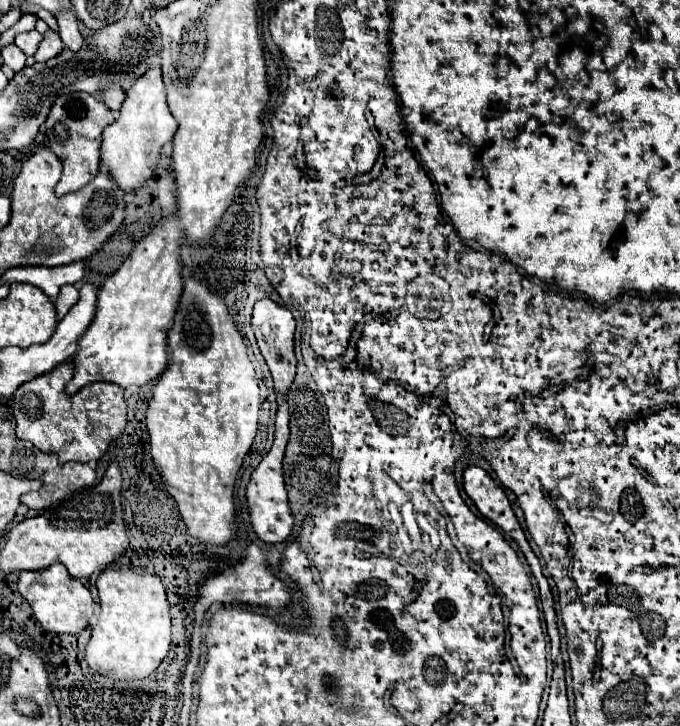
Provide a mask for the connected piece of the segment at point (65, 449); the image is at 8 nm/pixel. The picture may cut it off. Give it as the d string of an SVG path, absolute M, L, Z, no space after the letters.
M64 361L38 379L22 383L22 389L12 395L16 435L32 441L40 451L56 453L62 463L98 461L106 453L110 441L120 437L126 427L124 389L116 383L99 381L68 396L66 383L72 379L72 373L74 363Z

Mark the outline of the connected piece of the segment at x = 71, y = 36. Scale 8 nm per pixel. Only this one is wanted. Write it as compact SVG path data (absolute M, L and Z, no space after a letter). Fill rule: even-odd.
M62 9L62 13L58 13L56 21L58 21L60 37L62 37L64 45L66 45L68 49L72 49L72 51L78 51L78 49L82 47L84 39L82 39L82 35L80 35L80 31L78 31L78 21L74 19L74 13Z

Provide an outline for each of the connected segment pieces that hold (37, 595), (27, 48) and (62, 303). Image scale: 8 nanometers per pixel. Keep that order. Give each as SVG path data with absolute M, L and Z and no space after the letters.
M54 563L42 571L22 571L18 579L18 591L30 603L34 617L42 623L42 627L52 633L80 633L88 627L88 621L94 613L90 589L80 579L70 577L62 563Z
M34 29L34 31L28 31L28 33L18 33L14 43L16 43L26 55L34 55L40 41L42 41L42 33L38 33L38 31Z
M64 285L60 289L60 295L56 297L54 305L56 305L56 313L58 317L64 317L68 313L68 309L78 301L78 289L74 285Z

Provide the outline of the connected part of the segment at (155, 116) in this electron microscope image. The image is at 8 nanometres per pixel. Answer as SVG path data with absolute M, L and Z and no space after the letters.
M152 67L140 79L136 79L136 83L126 93L116 121L104 129L100 161L118 181L118 185L122 185L124 191L138 189L154 173L160 159L160 149L166 141L174 137L176 129L178 125L166 105L162 69Z

